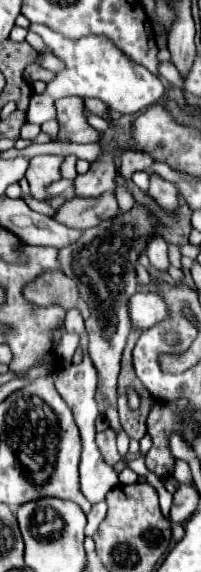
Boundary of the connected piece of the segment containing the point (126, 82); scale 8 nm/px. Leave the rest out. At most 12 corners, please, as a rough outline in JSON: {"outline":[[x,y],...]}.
{"outline":[[39,34],[67,64],[31,96],[29,123],[56,119],[63,96],[103,98],[135,114],[165,96],[161,80],[109,40]]}

